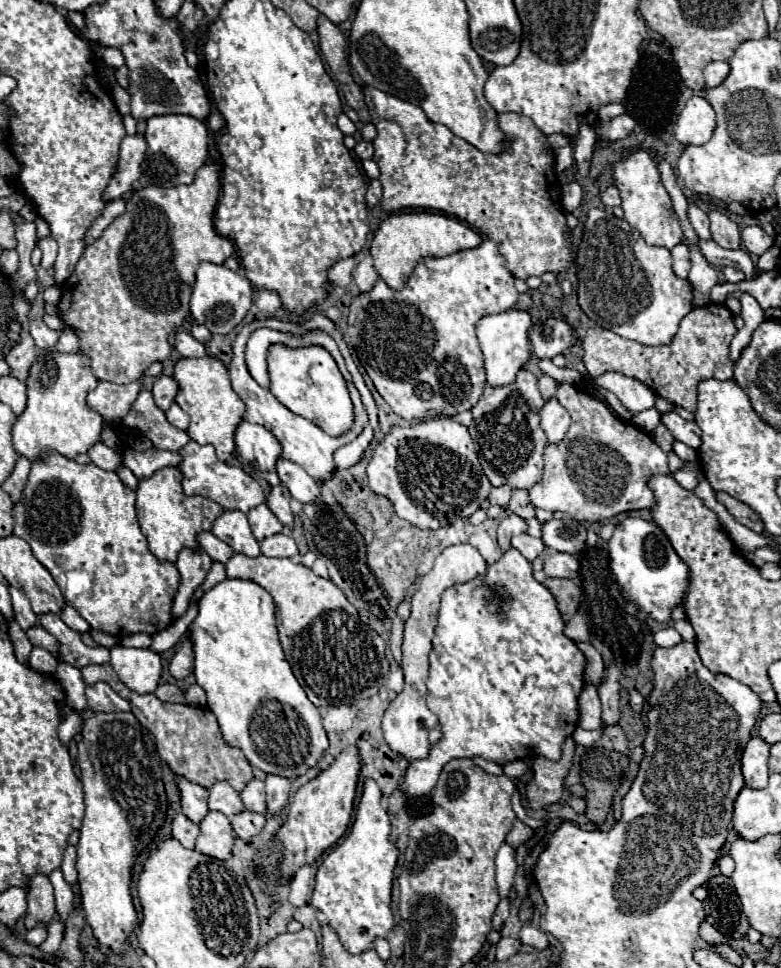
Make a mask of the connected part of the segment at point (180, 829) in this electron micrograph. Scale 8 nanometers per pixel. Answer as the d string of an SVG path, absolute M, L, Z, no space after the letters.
M179 813L175 819L173 819L173 825L171 825L171 833L173 837L187 849L193 849L195 847L195 839L199 835L199 825L195 825L191 819L187 819L183 813Z

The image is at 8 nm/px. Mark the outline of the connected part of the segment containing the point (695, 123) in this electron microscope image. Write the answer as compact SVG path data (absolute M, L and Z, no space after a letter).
M691 97L675 125L675 139L681 145L707 143L715 129L715 111L703 97Z

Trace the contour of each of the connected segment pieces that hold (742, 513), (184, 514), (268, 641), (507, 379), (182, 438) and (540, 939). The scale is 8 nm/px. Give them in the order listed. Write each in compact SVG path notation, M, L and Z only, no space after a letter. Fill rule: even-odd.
M715 491L715 497L717 497L717 501L721 503L721 505L725 505L725 509L741 523L741 525L745 525L745 527L749 527L751 531L755 531L755 533L763 533L763 521L759 519L759 515L753 511L753 509L749 509L747 505L743 505L741 501L737 501L737 499L733 499L729 493L725 493L725 491Z
M163 467L151 477L141 479L137 487L137 519L143 535L147 537L149 551L163 559L173 561L183 547L197 547L197 533L211 529L217 515L223 513L221 505L205 497L189 497L181 491L181 471L177 467Z
M225 579L215 585L199 601L199 613L189 625L189 639L195 655L195 679L205 689L207 707L215 713L229 745L239 747L251 765L281 777L299 777L319 761L329 747L321 715L307 699L285 659L275 627L275 603L261 585L245 579Z
M511 309L499 315L487 315L479 321L477 325L477 339L483 351L483 361L487 369L487 383L491 387L499 385L509 385L515 381L517 371L525 367L525 363L531 357L531 347L529 347L529 327L531 327L531 315L527 311Z
M149 391L139 393L133 407L121 421L121 431L141 433L149 437L157 449L163 449L163 451L179 451L181 447L185 447L185 443L191 441L185 431L173 427L165 419L165 413L155 405Z
M523 925L521 933L519 933L519 939L521 939L521 943L531 945L531 947L535 947L535 949L547 949L547 947L549 947L547 935L545 935L541 929L531 927L531 925Z

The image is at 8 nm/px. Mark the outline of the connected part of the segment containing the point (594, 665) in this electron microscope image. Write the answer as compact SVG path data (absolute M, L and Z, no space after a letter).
M579 643L577 647L581 649L581 653L587 659L584 673L585 682L599 686L605 675L605 665L603 659L601 659L601 655L599 655L599 651L591 643Z

